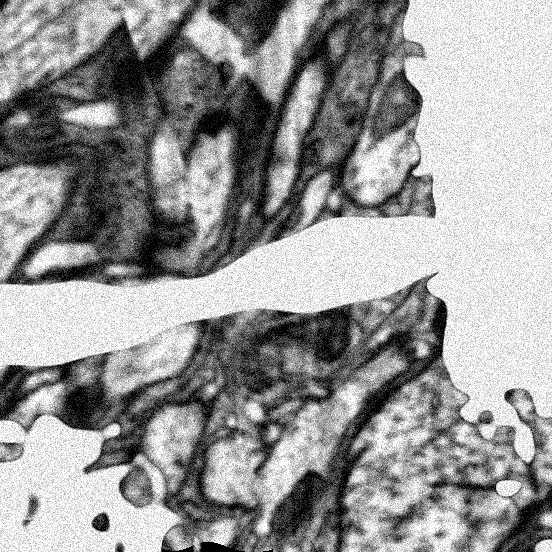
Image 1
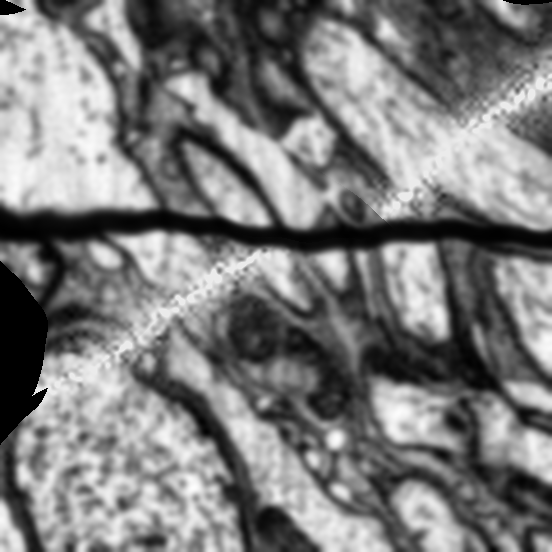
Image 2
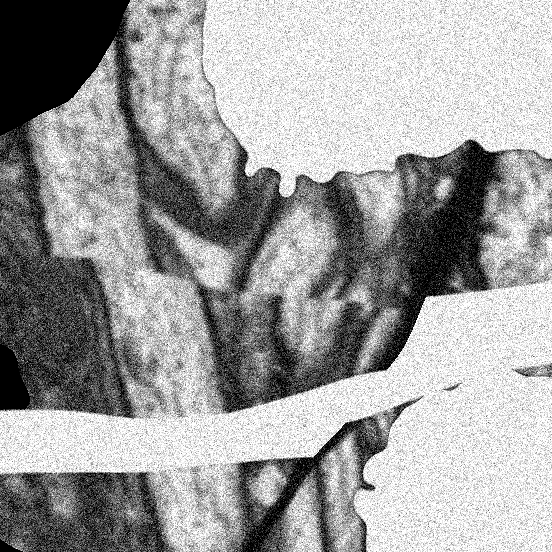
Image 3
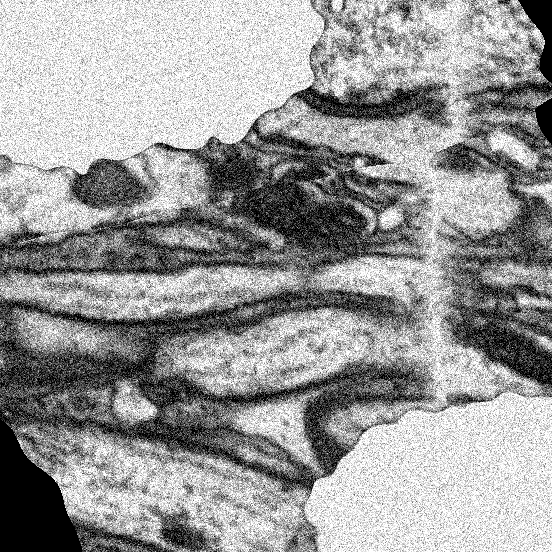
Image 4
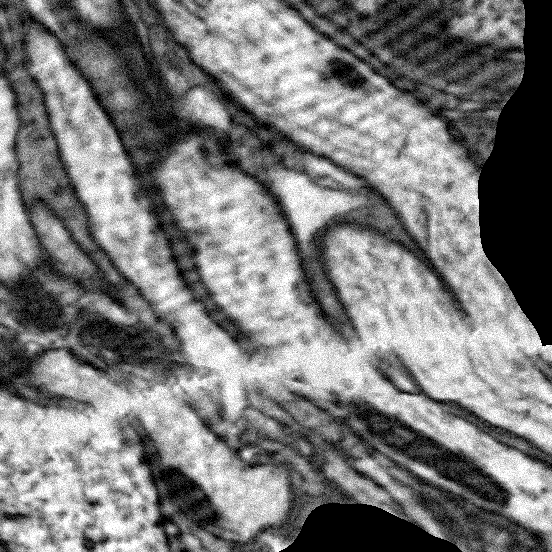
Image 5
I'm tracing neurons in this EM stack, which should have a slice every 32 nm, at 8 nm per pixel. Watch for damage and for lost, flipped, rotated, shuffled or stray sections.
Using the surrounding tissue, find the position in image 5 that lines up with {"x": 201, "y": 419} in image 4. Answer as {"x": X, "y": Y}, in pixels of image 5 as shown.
{"x": 263, "y": 156}

